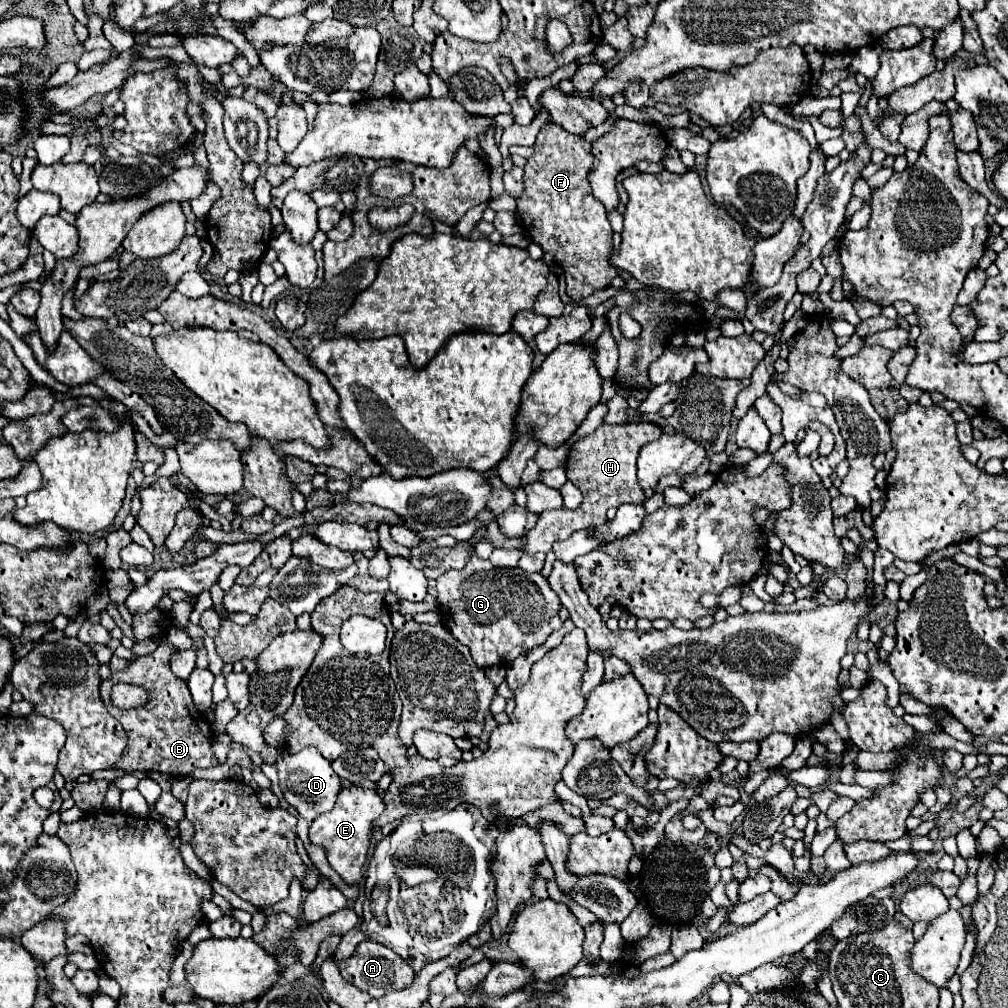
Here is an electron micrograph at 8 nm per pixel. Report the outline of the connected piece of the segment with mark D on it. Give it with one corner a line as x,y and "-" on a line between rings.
304,748
298,754
280,752
276,758
276,768
280,774
280,788
284,792
286,802
296,808
296,812
308,820
314,822
320,814
332,810
338,792
342,790
338,774
332,770
330,762
322,758
322,754
316,748

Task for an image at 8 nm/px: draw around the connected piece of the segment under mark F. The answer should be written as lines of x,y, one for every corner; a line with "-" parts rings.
546,122
536,136
534,150
534,156
528,158
524,166
524,192
516,200
516,210
526,236
564,270
566,294
580,302
592,292
610,286
612,278
618,274
608,262
614,248
606,208
592,196
586,180
592,168
590,144
576,134
568,134
562,126

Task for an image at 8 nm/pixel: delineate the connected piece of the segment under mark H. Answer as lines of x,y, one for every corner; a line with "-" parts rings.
650,422
618,424
618,426
602,424
600,428
594,430
594,434
578,440
568,454
566,474
568,474
568,480
576,488
580,488
584,500
576,510
560,508
560,510
546,510
544,514
540,514
536,528
532,528
526,534
528,544
524,548
524,554
530,554
530,556
536,552
548,554
554,542
568,538
572,532
604,524
608,520
606,518
608,508
644,502
646,496
636,480
636,458
638,458
640,448
648,442
658,440
660,434
662,434
660,426
650,424

